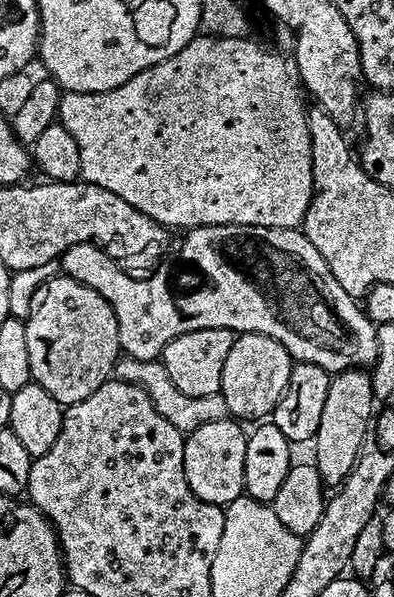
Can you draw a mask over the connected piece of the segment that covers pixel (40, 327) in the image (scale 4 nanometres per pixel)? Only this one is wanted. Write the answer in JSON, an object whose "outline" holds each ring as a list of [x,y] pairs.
{"outline":[[[55,276],[47,280],[44,293],[37,299],[31,309],[29,318],[25,319],[28,336],[28,368],[31,379],[48,396],[52,396],[63,407],[84,400],[84,396],[92,396],[100,384],[104,384],[113,375],[114,366],[120,357],[118,345],[118,321],[116,312],[112,312],[112,304],[100,296],[88,284],[80,284],[65,276]]]}

